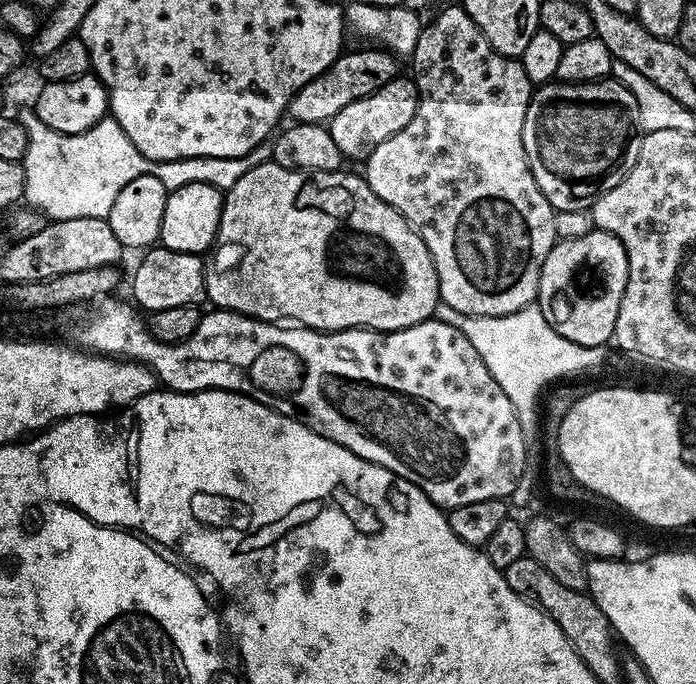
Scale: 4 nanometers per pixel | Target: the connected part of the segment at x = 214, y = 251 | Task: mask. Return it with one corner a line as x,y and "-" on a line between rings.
271,162
246,170
246,174
242,174
242,178
238,178
238,182
234,182
234,186
223,193
224,205
216,231
216,242
210,249
204,270
204,294
207,303
210,302
212,304
209,305
225,312
240,312
244,316
252,316
255,320
295,322
305,328
316,328
319,332
337,332
347,328
371,328
374,332
382,333
397,332
421,324
423,320
433,319
441,298
438,274
430,258
430,250
426,250
426,242
422,242
420,235
408,225
402,214
398,214
398,210
382,202
382,198
378,198
378,194
370,190
363,175
351,176
344,171
295,172

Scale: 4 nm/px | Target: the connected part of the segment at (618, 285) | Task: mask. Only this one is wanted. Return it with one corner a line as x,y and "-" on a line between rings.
593,230
590,234
582,234
582,238
561,240
550,250
542,266
538,307
546,322
550,322
550,326
554,326
562,338
570,338
570,342
578,342
578,346
598,348
607,345
613,339
612,331
618,322
618,306
622,306
627,277
626,250
614,234

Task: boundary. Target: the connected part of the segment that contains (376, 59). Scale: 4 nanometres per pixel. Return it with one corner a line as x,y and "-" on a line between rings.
383,47
360,48
357,52
341,51
339,58
329,66
322,74
315,76
302,90
294,94
288,103
287,119
302,124
318,124
327,122
343,110
350,102
358,102
358,98
366,98
374,94
386,82
397,79
396,72
397,57

